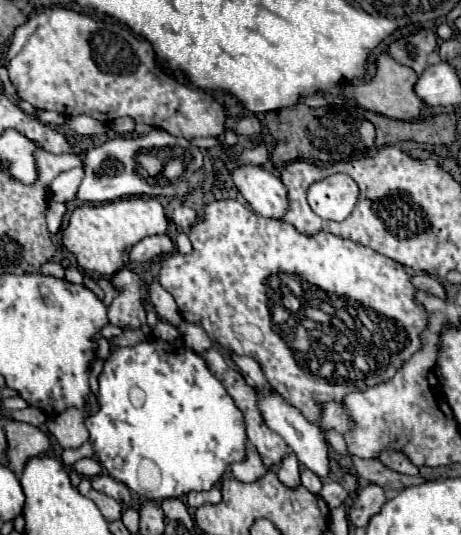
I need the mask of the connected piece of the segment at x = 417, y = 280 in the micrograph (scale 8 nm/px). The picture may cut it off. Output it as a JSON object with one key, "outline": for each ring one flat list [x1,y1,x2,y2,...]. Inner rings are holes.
{"outline":[[428,273,412,275,410,281,412,281,412,285,414,285,416,289,422,289,422,291,426,291,426,293,434,293,434,295,438,295,438,297,444,297,444,289,442,289,440,281,438,281,436,277,430,277]]}

